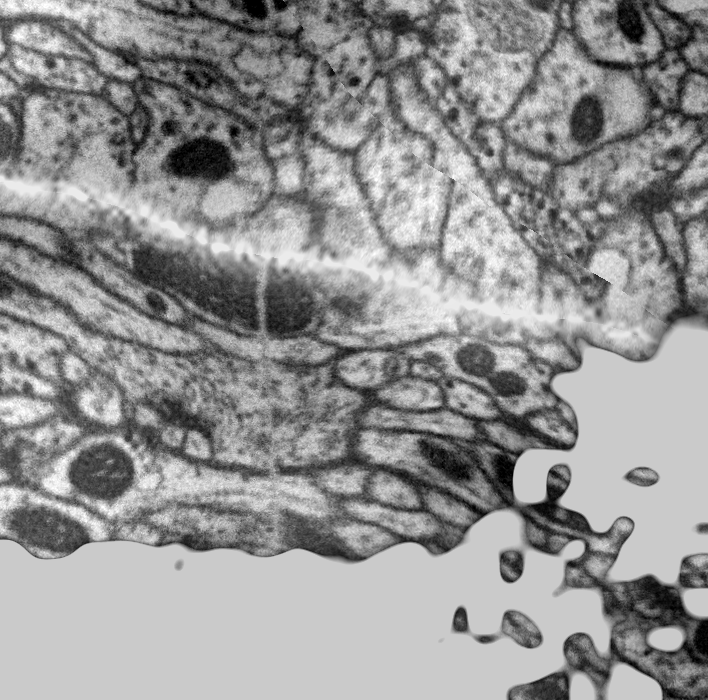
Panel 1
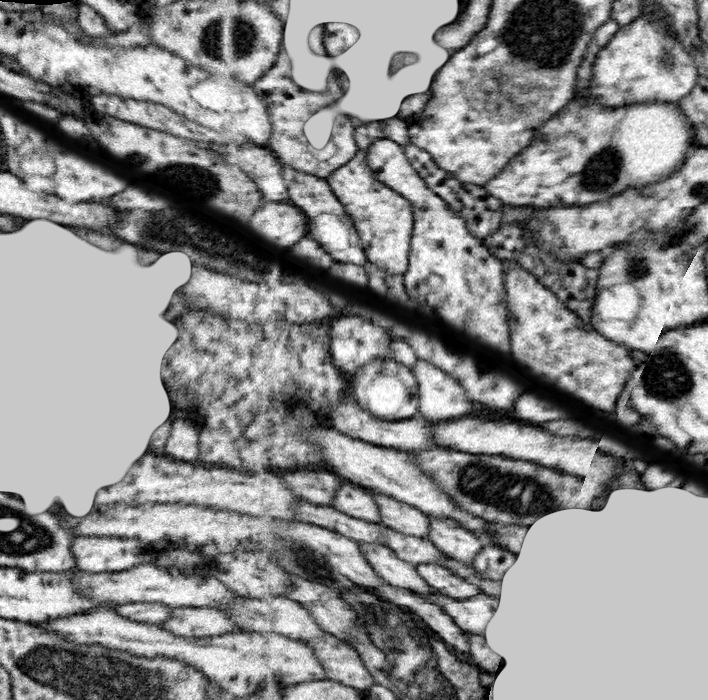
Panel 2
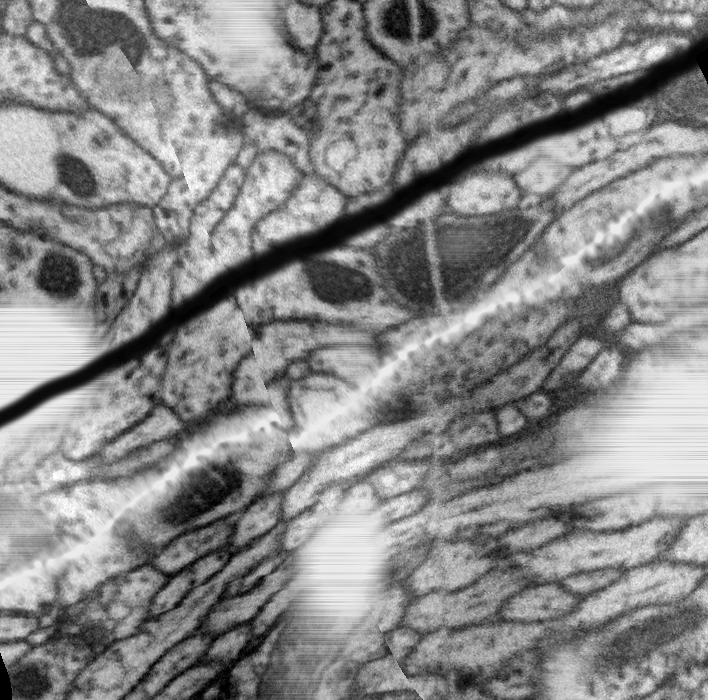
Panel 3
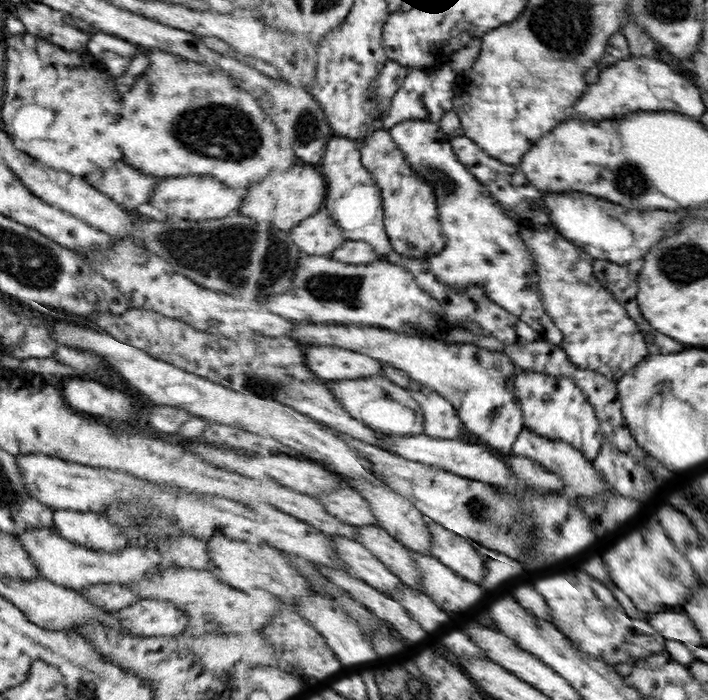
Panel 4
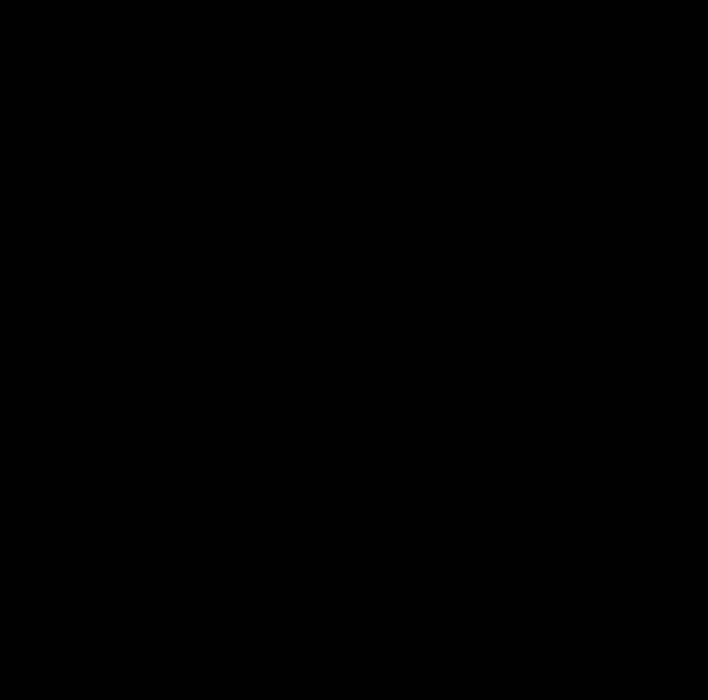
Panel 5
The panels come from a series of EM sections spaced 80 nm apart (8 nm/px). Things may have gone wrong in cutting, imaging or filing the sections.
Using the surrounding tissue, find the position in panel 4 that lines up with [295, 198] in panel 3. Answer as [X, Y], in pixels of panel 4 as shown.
[399, 150]

